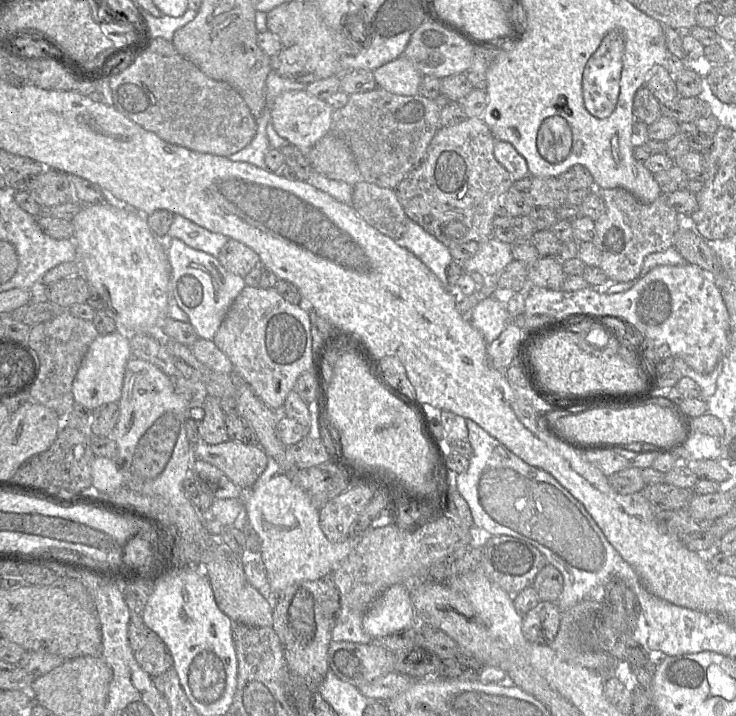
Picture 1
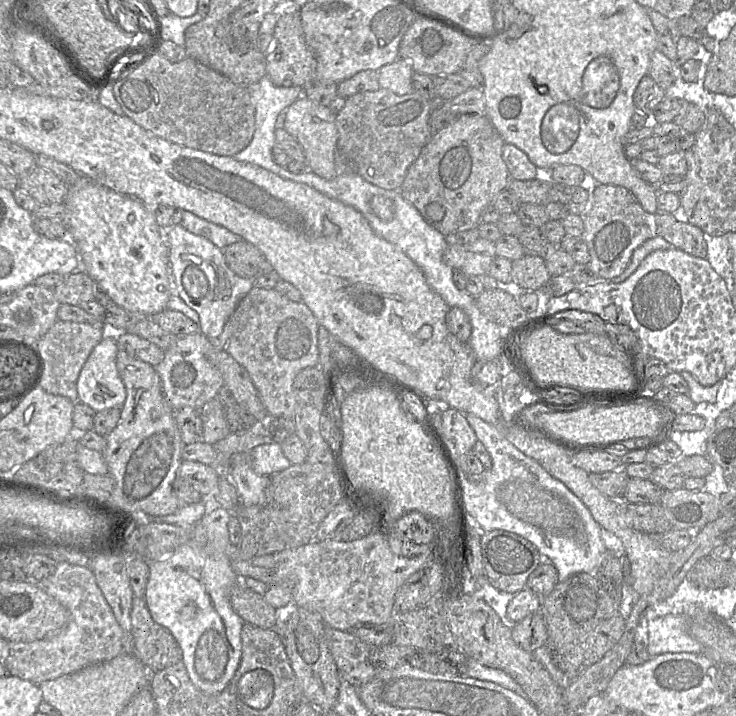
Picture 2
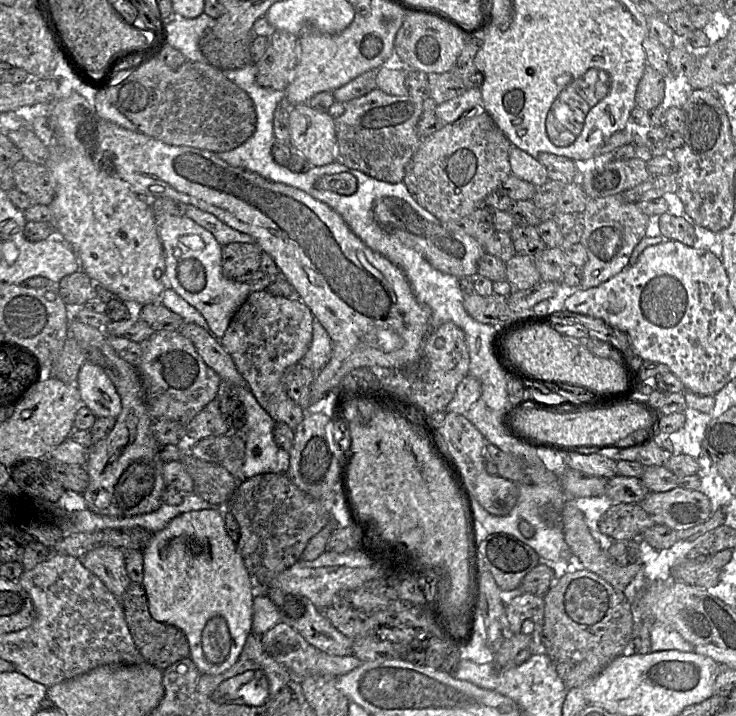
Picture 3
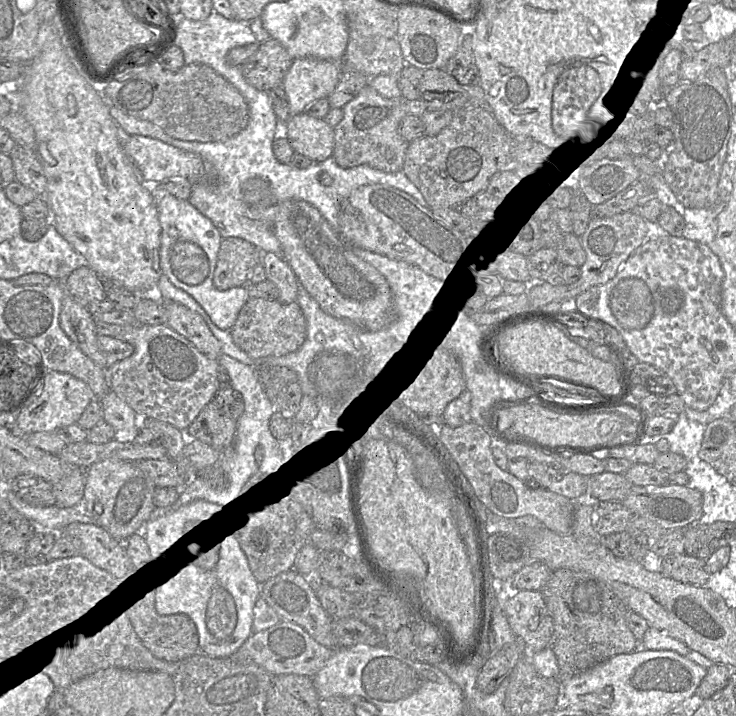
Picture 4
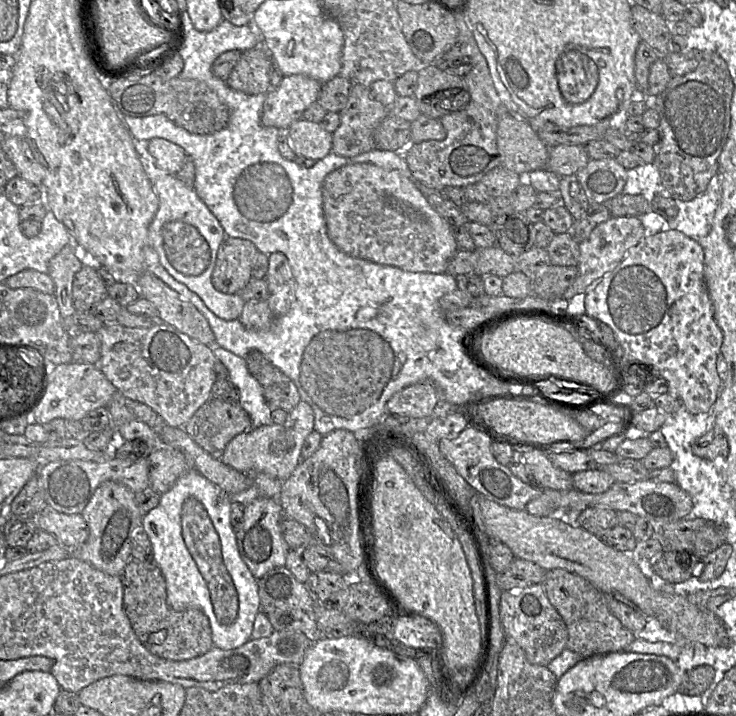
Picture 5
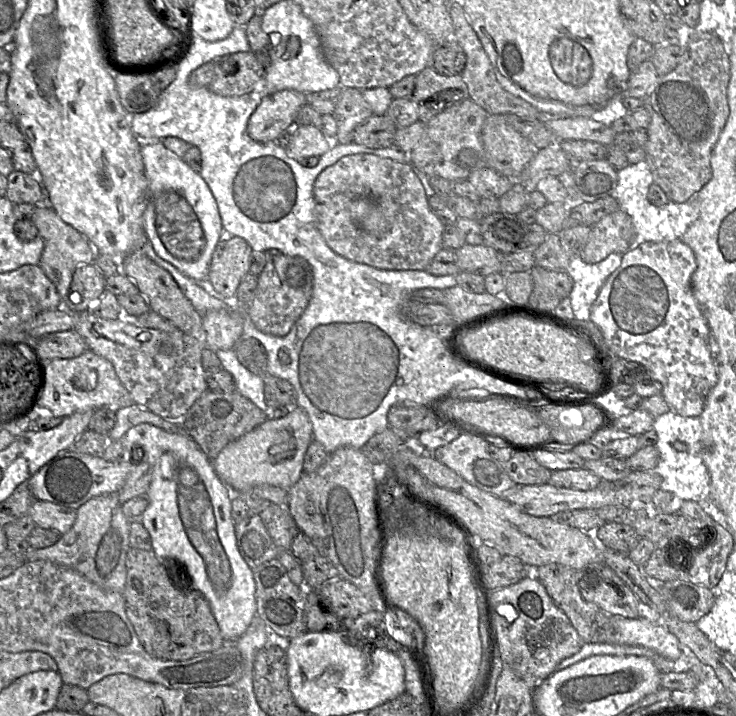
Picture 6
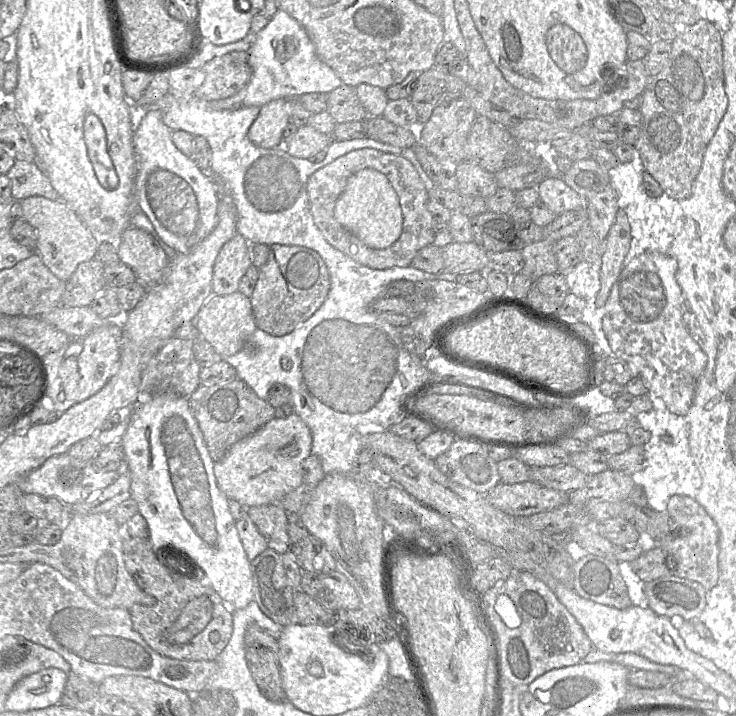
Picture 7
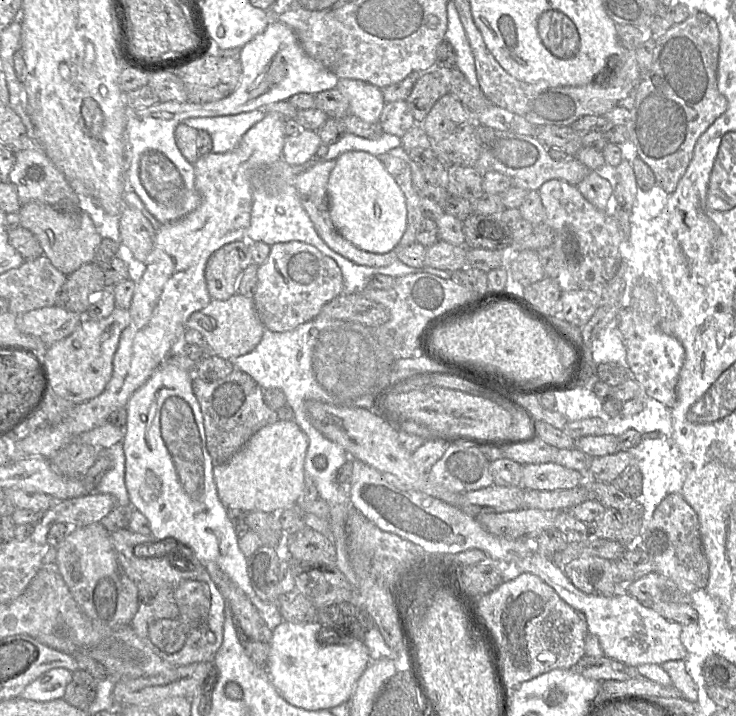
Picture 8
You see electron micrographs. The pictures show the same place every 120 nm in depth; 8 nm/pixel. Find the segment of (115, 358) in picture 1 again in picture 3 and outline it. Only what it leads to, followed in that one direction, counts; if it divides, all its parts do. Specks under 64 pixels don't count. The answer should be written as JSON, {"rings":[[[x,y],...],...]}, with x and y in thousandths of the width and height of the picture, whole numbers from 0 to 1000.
{"rings":[[[117,504],[107,517],[103,539],[110,560],[130,582],[159,584],[166,573],[164,556],[143,518]]]}

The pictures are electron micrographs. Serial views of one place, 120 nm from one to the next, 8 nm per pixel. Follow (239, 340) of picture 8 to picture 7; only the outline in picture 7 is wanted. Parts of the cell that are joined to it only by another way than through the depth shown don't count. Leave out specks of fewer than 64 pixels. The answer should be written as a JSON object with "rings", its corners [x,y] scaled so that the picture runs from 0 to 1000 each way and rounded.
{"rings":[[[323,406],[306,413],[288,411],[266,440],[264,454],[272,465],[272,471],[291,486],[298,501],[327,490],[340,469],[351,458],[340,416]]]}

